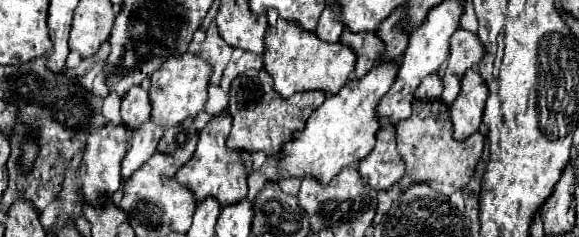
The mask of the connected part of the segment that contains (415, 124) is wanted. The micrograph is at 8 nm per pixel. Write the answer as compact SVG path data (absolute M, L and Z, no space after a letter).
M412 101L412 115L408 121L396 125L396 145L406 163L406 175L386 191L378 191L376 221L390 209L390 203L404 193L404 189L416 183L428 183L432 189L444 195L452 195L462 189L476 167L476 161L484 149L484 135L472 133L468 139L456 141L452 137L452 125L448 117L448 105L444 101Z

